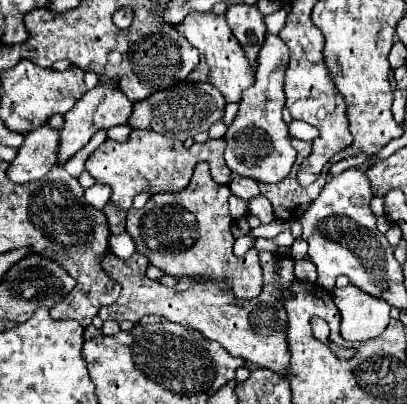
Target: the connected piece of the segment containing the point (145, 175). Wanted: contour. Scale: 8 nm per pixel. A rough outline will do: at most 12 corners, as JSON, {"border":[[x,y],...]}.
{"border":[[153,130],[105,140],[85,170],[129,210],[137,194],[181,192],[201,160],[231,182],[225,140],[185,148]]}

